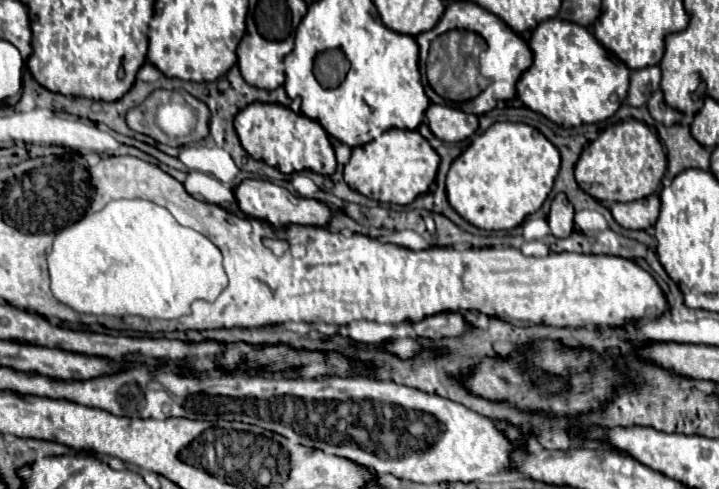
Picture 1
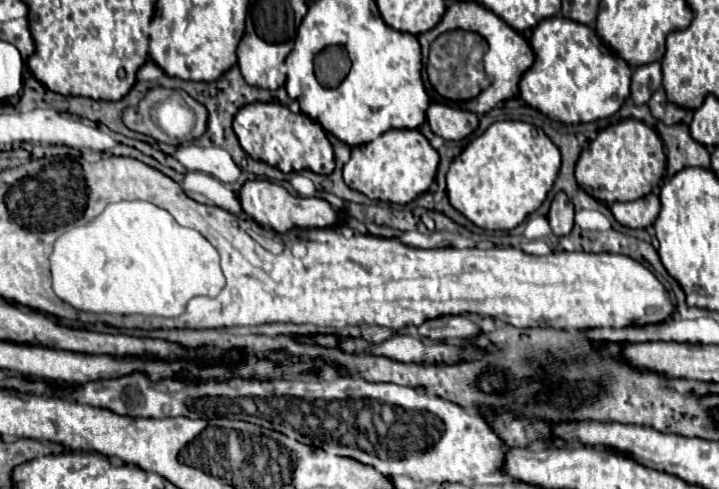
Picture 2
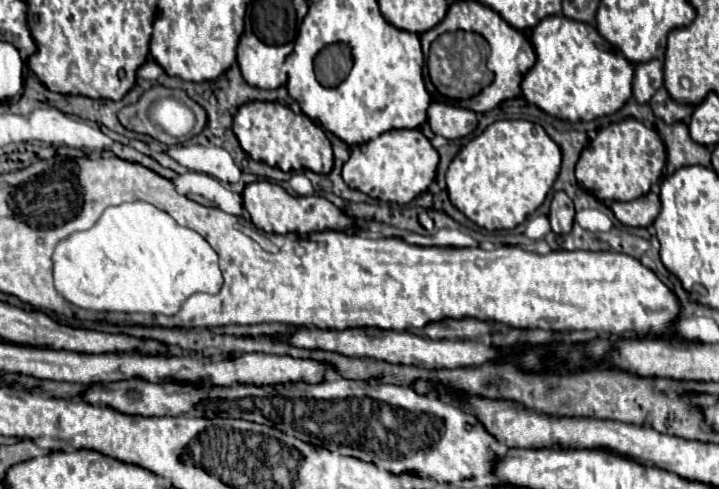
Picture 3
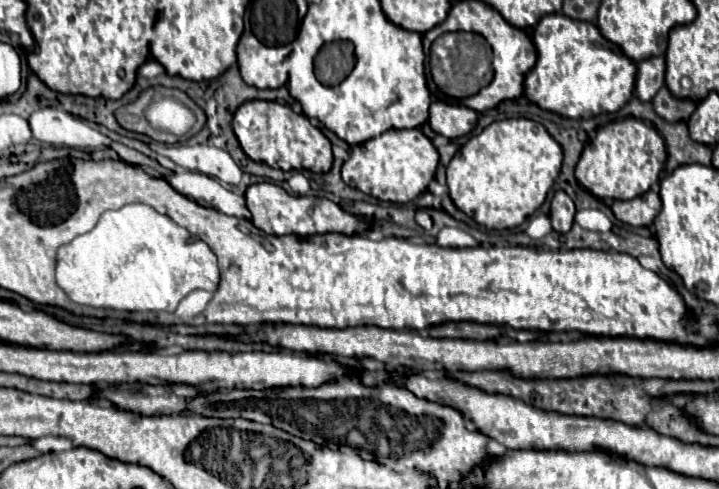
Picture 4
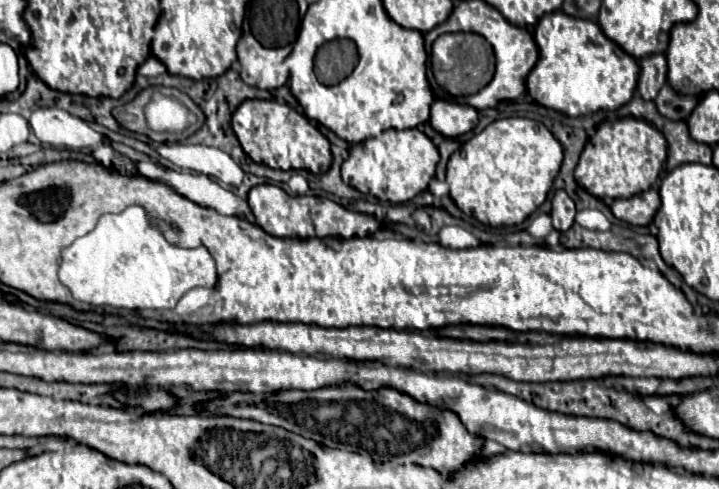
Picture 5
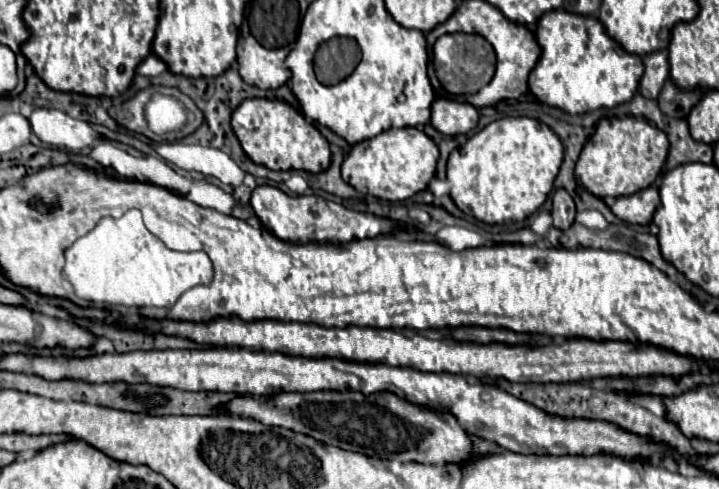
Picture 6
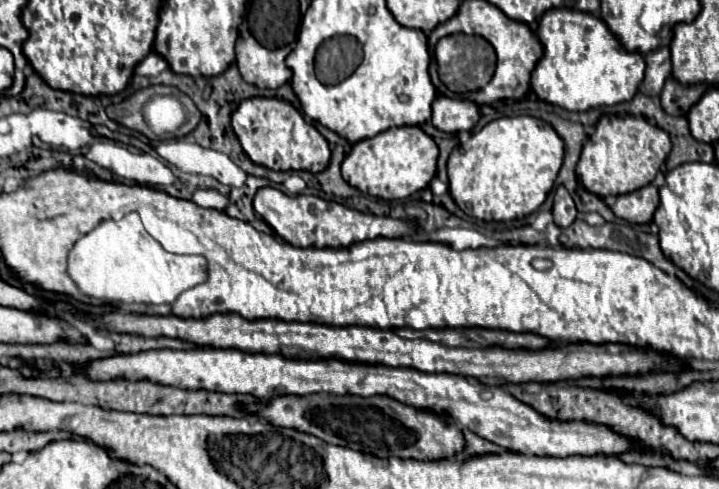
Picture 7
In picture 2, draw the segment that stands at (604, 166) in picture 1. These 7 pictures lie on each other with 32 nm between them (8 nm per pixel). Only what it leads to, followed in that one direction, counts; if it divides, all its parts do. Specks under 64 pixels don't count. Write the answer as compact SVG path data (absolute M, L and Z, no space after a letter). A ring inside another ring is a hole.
M626 118L612 124L582 150L576 162L578 184L600 202L630 202L650 194L662 180L666 168L666 152L660 136L640 120Z

